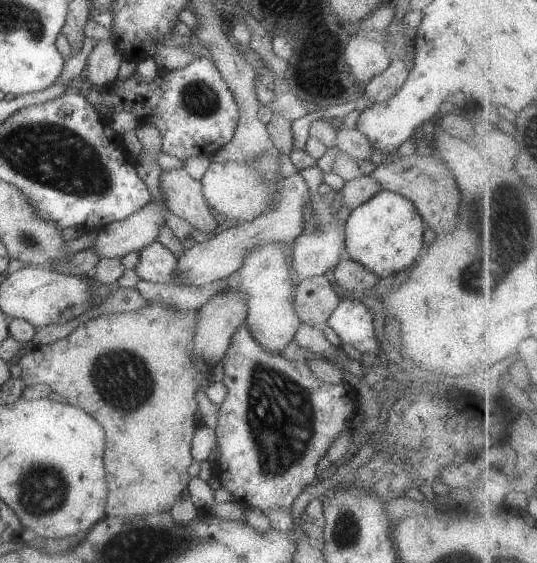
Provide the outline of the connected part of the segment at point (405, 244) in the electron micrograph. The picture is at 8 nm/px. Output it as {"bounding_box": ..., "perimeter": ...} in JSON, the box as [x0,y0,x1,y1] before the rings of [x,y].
{"bounding_box":[346,190,426,278],"perimeter":[[[381,190],[361,206],[352,209],[346,220],[346,257],[361,263],[379,278],[396,275],[421,256],[426,225],[415,205],[407,198]]]}

